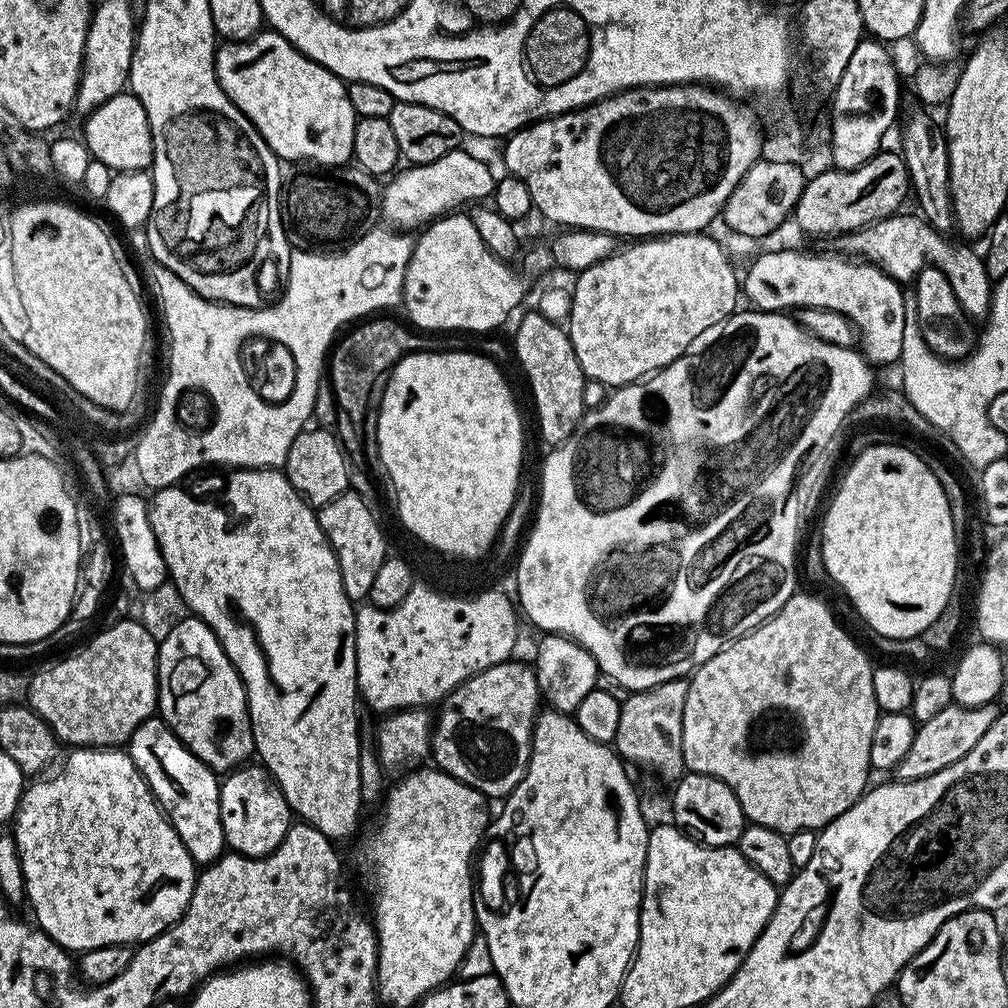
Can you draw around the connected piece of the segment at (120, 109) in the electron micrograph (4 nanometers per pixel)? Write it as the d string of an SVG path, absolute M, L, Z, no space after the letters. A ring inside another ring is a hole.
M125 90L88 113L83 121L82 139L88 145L91 159L101 160L113 173L143 172L152 167L152 135L142 102Z

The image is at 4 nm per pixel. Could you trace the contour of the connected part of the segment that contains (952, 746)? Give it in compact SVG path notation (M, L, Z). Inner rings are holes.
M953 702L948 708L935 714L931 720L921 723L914 734L914 743L906 753L906 758L902 758L902 762L898 762L894 769L895 779L921 780L930 774L938 774L938 770L958 762L970 750L974 750L974 746L982 742L982 734L986 734L986 730L994 726L998 715L996 707L995 703L990 703L977 708L961 708Z

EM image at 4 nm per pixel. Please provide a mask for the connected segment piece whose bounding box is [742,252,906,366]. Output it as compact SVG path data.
M764 252L752 265L748 268L748 273L743 273L742 276L742 292L749 296L753 300L755 307L761 312L778 312L783 313L788 308L793 310L799 310L802 308L825 308L826 310L834 310L838 314L842 314L849 320L853 326L856 327L858 333L858 344L862 349L862 355L869 364L873 366L879 366L879 364L892 364L895 365L900 359L902 354L902 330L904 329L904 298L906 295L905 289L900 288L901 285L897 281L893 280L891 276L887 276L881 268L876 267L874 264L867 262L857 262L852 258L845 258L840 254L831 254L832 256L811 256L808 252Z

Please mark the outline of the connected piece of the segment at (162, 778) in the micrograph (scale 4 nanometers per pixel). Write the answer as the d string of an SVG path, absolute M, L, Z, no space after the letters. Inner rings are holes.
M163 718L142 722L129 738L126 751L148 783L157 804L164 809L164 815L174 826L178 838L182 838L182 846L186 846L190 858L197 865L207 866L225 855L226 845L220 813L220 780L217 773L206 767L176 737L174 730L170 730Z

